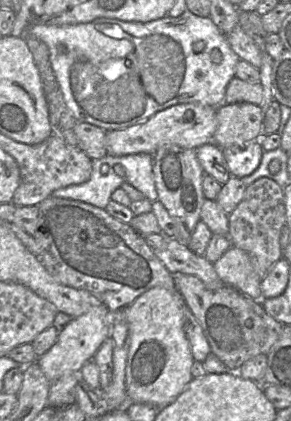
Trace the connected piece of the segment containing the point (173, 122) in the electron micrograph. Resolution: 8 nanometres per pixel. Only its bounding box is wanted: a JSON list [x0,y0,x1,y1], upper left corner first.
[107,103,217,157]

